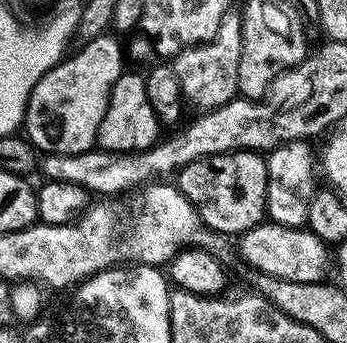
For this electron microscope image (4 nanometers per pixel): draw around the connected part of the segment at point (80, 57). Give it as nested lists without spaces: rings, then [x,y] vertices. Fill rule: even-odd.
[[[106,34],[84,41],[74,56],[66,55],[60,64],[39,78],[35,90],[31,90],[23,125],[24,135],[34,149],[64,156],[93,151],[99,122],[103,122],[103,114],[107,114],[109,95],[126,67],[121,44],[116,38],[116,35]]]

